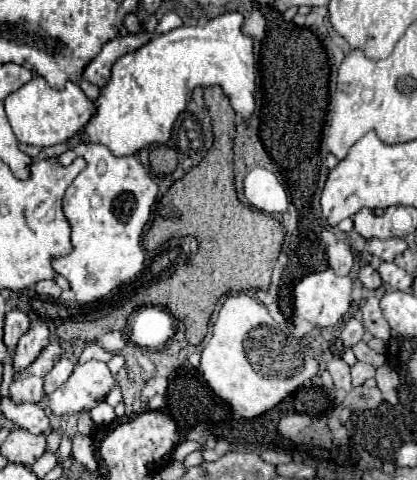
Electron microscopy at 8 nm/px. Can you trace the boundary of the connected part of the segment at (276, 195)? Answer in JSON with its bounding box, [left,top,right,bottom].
[245,167,289,215]

